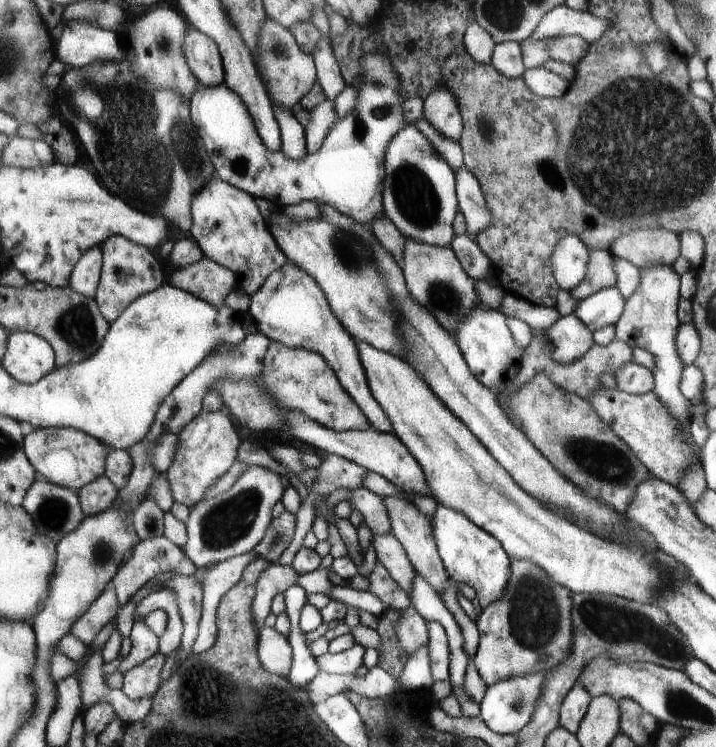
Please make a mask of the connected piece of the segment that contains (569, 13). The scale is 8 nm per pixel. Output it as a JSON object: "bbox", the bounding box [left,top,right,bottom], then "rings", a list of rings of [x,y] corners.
{"bbox":[530,4,613,44],"rings":[[[564,4],[547,12],[530,38],[542,40],[542,38],[574,35],[591,44],[602,38],[612,26],[613,22],[609,18],[597,17],[588,10],[577,11]]]}

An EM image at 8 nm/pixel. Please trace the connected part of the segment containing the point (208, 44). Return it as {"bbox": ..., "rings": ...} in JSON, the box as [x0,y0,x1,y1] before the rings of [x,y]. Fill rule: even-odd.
{"bbox":[184,27,225,87],"rings":[[[191,27],[185,34],[184,56],[198,84],[213,87],[225,82],[221,49],[209,35]]]}

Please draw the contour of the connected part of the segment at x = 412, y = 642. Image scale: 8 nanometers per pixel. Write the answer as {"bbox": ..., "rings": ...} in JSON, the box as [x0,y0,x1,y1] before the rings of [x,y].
{"bbox":[395,606,428,656],"rings":[[[413,606],[398,612],[398,615],[401,617],[395,635],[402,650],[410,656],[414,650],[428,642],[427,621]]]}

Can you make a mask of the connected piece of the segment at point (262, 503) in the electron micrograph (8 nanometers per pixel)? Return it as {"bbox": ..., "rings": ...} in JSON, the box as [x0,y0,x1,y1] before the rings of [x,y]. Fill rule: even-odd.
{"bbox":[181,465,284,569],"rings":[[[251,465],[227,492],[193,506],[185,522],[187,539],[181,546],[186,558],[199,569],[254,550],[272,522],[275,504],[284,496],[281,477],[266,467]]]}

